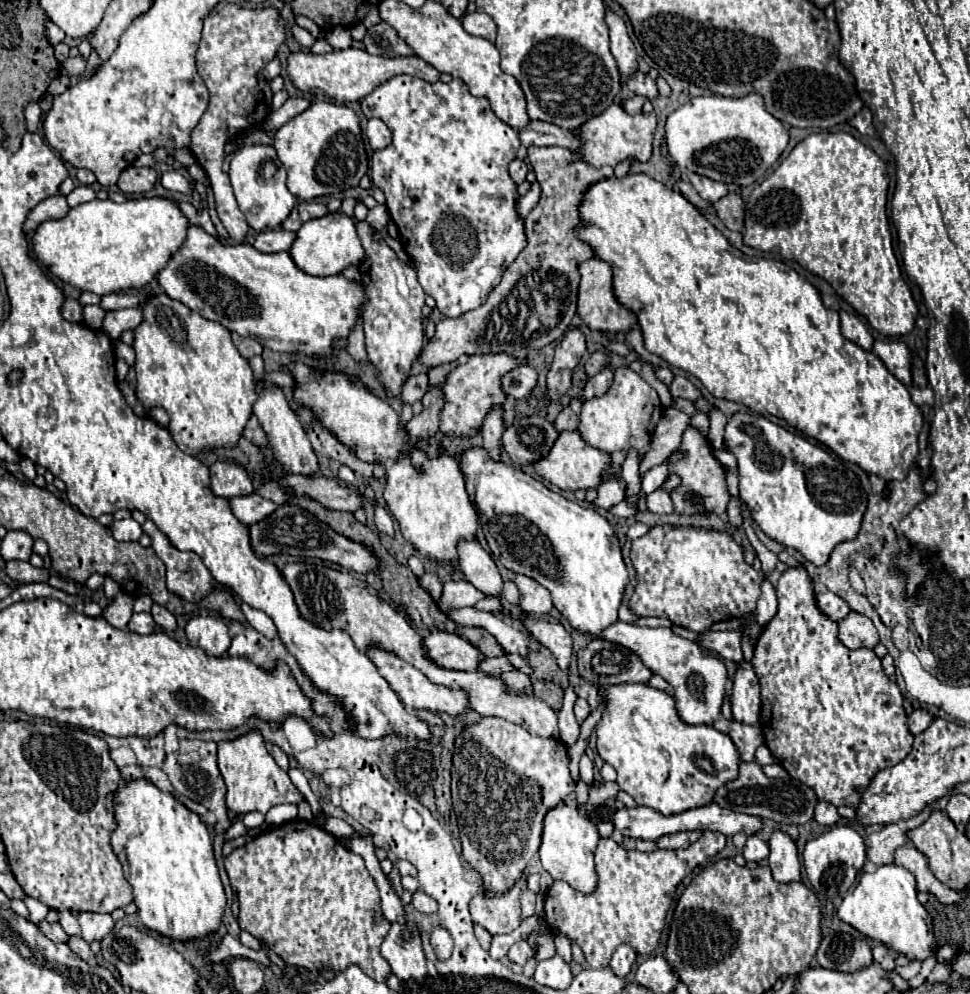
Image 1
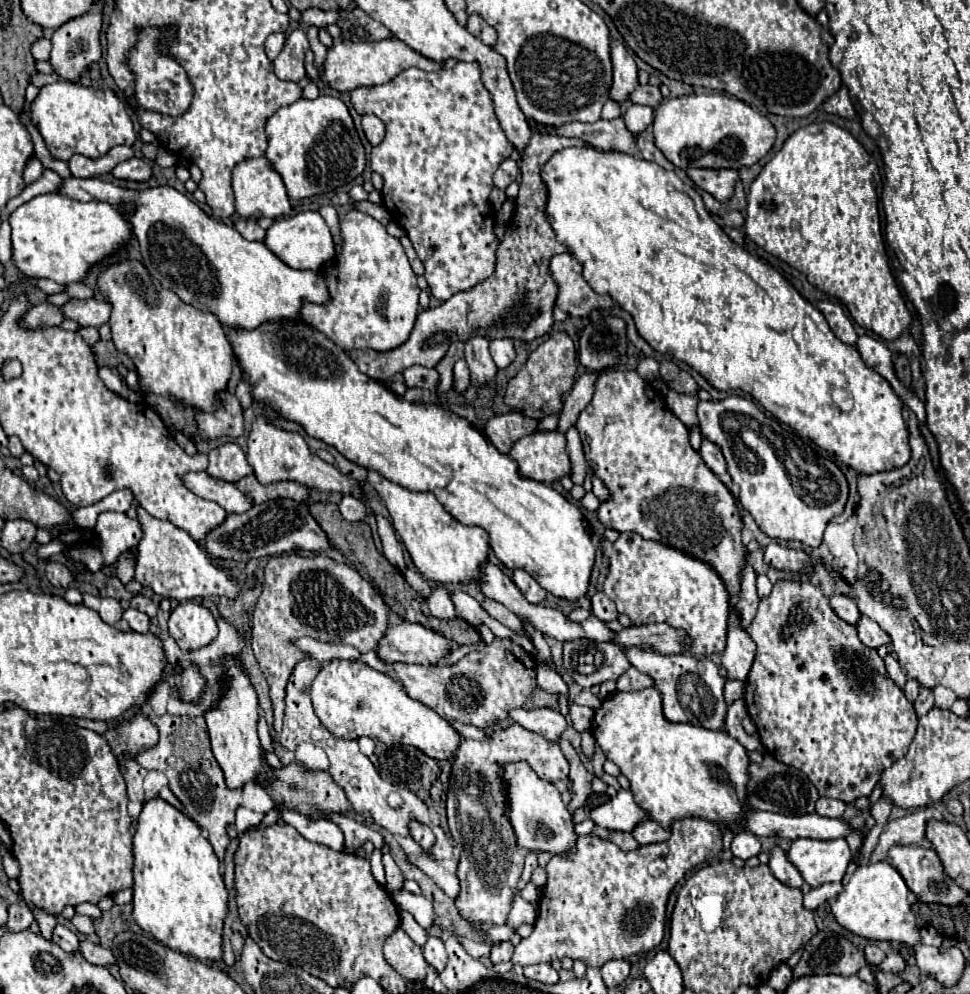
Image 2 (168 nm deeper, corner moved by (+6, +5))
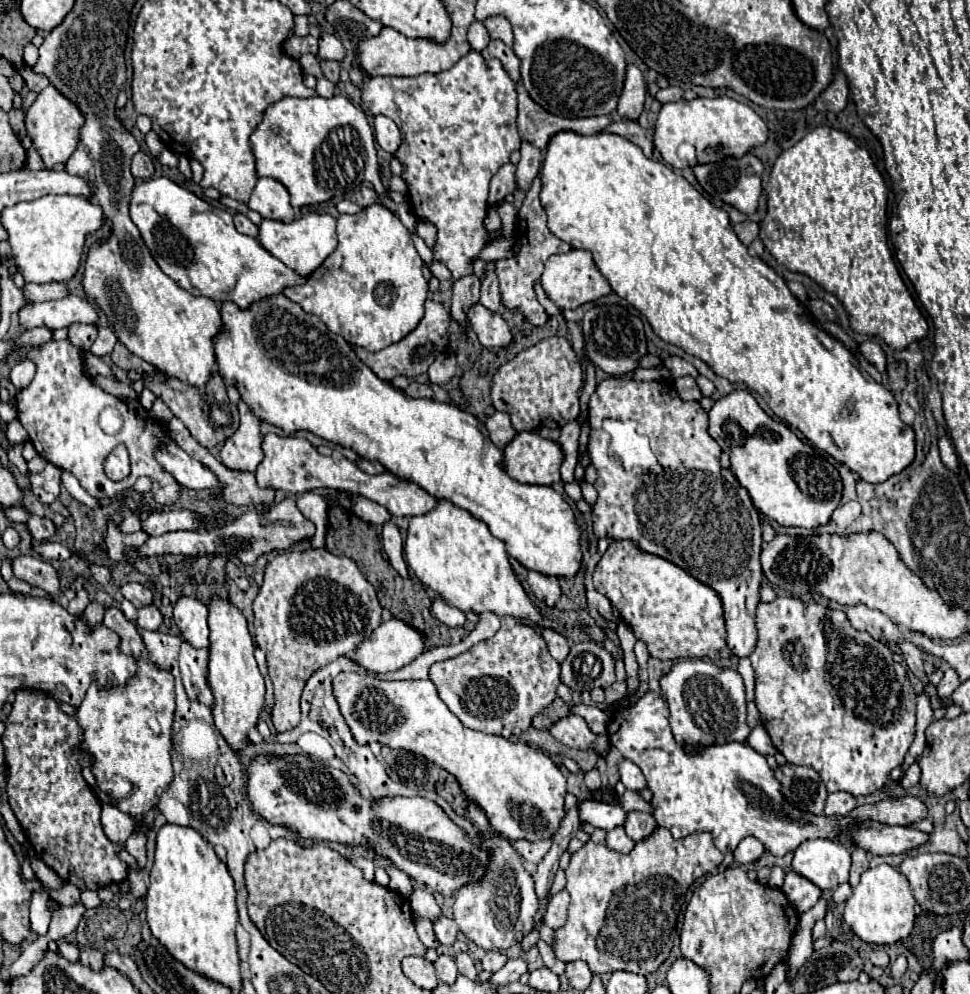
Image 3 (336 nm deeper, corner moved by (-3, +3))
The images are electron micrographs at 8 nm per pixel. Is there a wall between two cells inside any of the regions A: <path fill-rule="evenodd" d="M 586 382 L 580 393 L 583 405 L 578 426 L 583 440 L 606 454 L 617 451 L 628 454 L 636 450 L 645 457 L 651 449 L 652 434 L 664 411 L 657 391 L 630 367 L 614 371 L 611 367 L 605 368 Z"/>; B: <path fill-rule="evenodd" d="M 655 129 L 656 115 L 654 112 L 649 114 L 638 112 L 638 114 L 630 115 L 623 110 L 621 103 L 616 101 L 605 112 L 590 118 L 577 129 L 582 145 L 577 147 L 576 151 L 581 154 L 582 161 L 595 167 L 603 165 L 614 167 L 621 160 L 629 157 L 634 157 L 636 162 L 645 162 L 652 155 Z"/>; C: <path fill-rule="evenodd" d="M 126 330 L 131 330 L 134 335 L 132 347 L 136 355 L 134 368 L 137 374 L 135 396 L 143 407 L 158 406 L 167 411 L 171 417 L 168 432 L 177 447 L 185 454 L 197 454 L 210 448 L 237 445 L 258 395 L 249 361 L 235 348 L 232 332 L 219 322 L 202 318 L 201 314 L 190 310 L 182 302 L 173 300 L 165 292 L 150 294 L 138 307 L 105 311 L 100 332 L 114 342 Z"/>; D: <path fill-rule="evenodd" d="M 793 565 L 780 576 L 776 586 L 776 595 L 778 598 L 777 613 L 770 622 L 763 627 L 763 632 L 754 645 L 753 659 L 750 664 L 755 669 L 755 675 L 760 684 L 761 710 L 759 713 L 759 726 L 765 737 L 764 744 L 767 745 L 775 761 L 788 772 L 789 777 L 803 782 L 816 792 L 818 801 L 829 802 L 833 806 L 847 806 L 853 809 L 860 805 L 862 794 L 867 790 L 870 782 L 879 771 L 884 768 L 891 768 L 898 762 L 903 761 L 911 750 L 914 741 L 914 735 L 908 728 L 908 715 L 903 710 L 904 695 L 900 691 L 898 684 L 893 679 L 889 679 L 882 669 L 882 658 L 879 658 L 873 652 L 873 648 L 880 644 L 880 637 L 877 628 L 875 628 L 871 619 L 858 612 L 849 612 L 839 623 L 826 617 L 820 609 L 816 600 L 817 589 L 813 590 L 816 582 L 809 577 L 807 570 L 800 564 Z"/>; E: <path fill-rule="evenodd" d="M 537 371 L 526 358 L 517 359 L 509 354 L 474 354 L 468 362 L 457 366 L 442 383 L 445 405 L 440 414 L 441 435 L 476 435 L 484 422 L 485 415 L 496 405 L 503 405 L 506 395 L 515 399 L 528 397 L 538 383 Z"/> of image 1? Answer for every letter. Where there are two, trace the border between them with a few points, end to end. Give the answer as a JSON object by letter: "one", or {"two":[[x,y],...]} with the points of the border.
{"A":{"two":[[614,371],[613,379],[603,393],[583,401]]},"B":"one","C":{"two":[[137,307],[140,309],[141,319],[132,331]]},"D":{"two":[[838,623],[837,637],[850,649],[864,647],[872,650]]},"E":{"two":[[527,364],[519,364],[515,368],[510,369],[500,379],[500,387],[506,394]]}}

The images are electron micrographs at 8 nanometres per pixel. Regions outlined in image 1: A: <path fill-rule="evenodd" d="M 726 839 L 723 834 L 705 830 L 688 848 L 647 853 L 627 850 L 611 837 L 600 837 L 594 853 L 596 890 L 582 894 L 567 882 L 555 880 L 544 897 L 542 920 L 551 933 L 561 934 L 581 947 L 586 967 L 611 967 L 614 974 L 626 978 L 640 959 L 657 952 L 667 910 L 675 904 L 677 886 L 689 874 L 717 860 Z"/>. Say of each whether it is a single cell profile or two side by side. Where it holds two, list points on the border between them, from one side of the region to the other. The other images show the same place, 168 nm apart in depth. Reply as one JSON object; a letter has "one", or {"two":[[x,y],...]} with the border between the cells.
{"A":{"two":[[640,958],[630,945],[623,943],[613,951],[608,966]]}}

